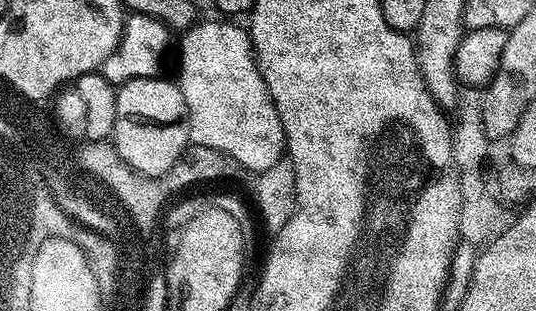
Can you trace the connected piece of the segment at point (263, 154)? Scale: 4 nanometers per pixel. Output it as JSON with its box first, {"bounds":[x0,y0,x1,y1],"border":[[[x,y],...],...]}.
{"bounds":[178,20,285,175],"border":[[[230,20],[203,21],[178,38],[179,90],[185,95],[189,115],[191,145],[213,147],[233,155],[244,170],[258,175],[285,157],[285,138],[277,107],[261,79],[246,28],[230,25]]]}

